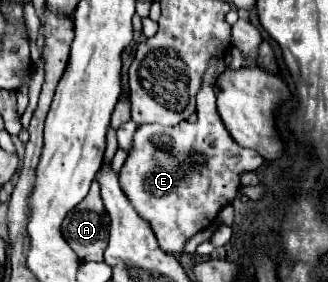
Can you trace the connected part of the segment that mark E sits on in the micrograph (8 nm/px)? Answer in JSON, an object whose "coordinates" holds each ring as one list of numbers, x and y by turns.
{"coordinates":[[223,57,213,59,213,63,209,63,203,85,196,97,197,123,181,121,175,127,139,125,135,135,133,135,133,147,131,147,127,161,119,173,119,181,121,181,125,195,129,197,133,207,141,213,141,217,151,223,153,233,159,241,159,247,165,253,181,253,185,243,195,233,207,229,213,223,213,219,219,215,219,211,225,205,233,203,233,199,239,191,239,185,241,185,239,177,245,171,253,171,263,163,263,157,257,151,245,149,245,147,235,143,235,139,229,135,229,131,225,129,225,125,219,117,216,96,213,93,213,83,215,83,217,75,221,75,225,69,227,67,225,67]]}

